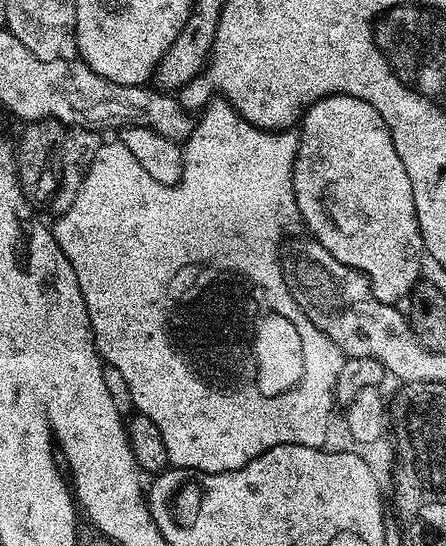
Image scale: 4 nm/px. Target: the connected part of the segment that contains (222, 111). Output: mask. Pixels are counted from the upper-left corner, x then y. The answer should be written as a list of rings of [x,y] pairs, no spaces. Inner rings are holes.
[[[214,98],[207,104],[207,120],[194,125],[193,138],[185,144],[183,154],[183,179],[177,184],[153,182],[145,170],[141,170],[141,162],[125,150],[121,142],[115,144],[100,143],[97,154],[83,175],[81,190],[77,190],[77,198],[73,198],[73,206],[67,212],[58,213],[56,224],[53,224],[57,246],[69,258],[73,266],[73,274],[77,274],[77,286],[81,286],[81,294],[85,298],[85,306],[89,310],[89,322],[95,335],[95,349],[108,365],[115,367],[117,375],[123,379],[131,400],[135,403],[134,411],[145,418],[153,418],[157,430],[161,430],[161,438],[165,442],[165,454],[168,465],[172,468],[188,468],[194,472],[228,472],[245,466],[253,458],[260,456],[265,450],[282,444],[296,444],[310,448],[324,447],[327,440],[327,419],[331,416],[335,383],[341,370],[344,357],[339,347],[334,344],[293,302],[293,294],[289,294],[289,286],[285,286],[281,249],[288,238],[295,238],[304,231],[305,225],[297,210],[297,198],[293,194],[293,162],[299,145],[299,134],[295,130],[267,132],[249,123],[239,116],[233,105],[222,98]],[[265,318],[281,318],[293,326],[297,334],[301,334],[305,344],[305,366],[307,376],[297,378],[291,386],[275,392],[279,398],[263,400],[263,336],[257,336],[259,322]]]

